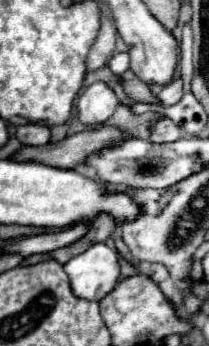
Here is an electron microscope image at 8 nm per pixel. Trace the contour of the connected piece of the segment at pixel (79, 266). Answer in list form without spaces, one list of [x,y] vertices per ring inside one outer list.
[[[105,242],[89,246],[89,250],[71,258],[63,268],[73,294],[85,300],[103,300],[119,282],[119,256]]]

